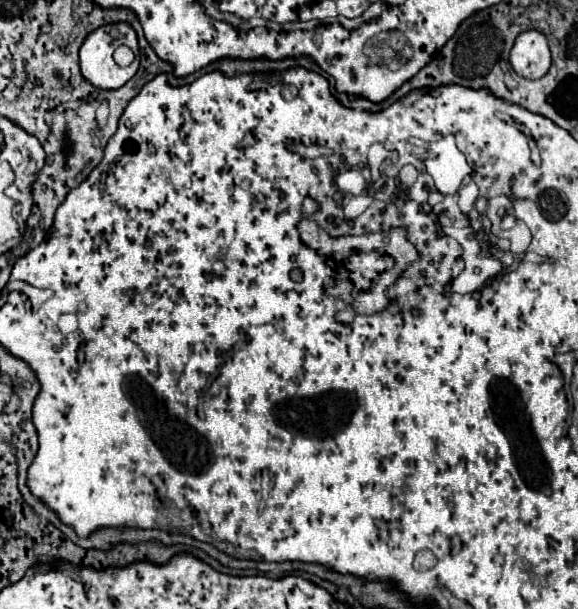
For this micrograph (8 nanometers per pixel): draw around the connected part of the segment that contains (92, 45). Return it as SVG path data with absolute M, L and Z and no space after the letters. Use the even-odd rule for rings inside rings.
M106 23L98 29L94 29L82 43L80 47L80 67L82 67L82 75L86 81L90 81L94 87L100 89L118 89L122 87L140 66L139 60L140 50L138 39L136 39L136 31L128 25L128 23ZM118 45L128 45L134 51L135 59L128 67L118 67L116 61L112 59L112 53Z

